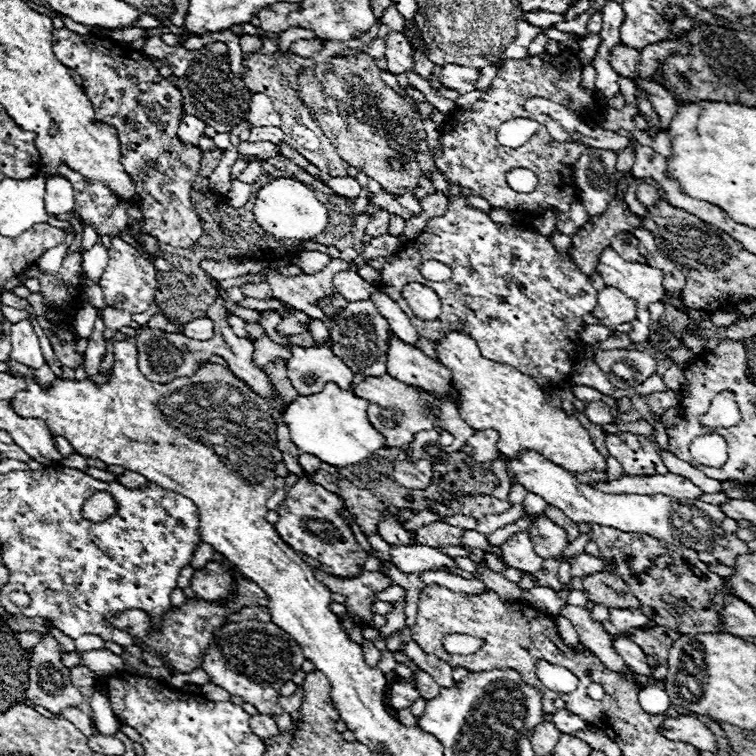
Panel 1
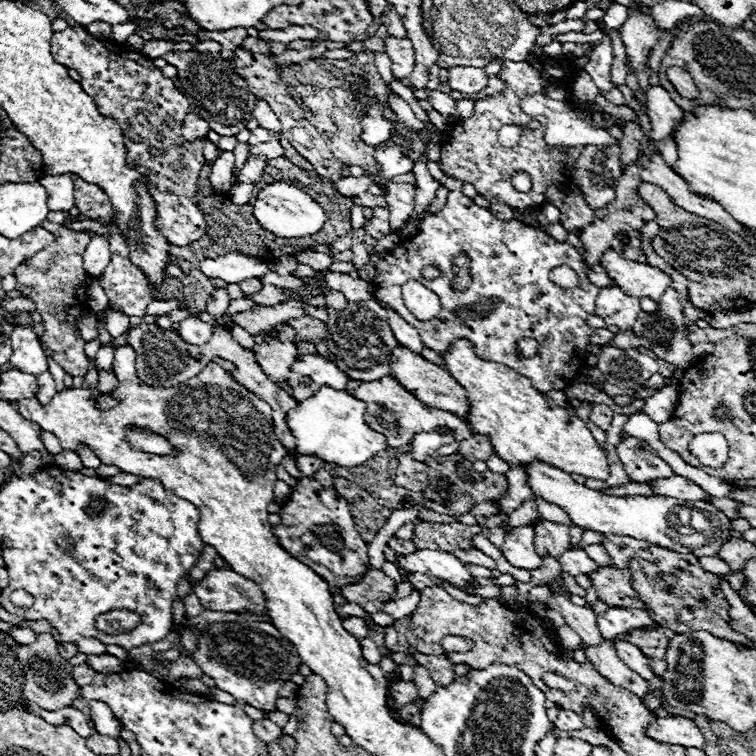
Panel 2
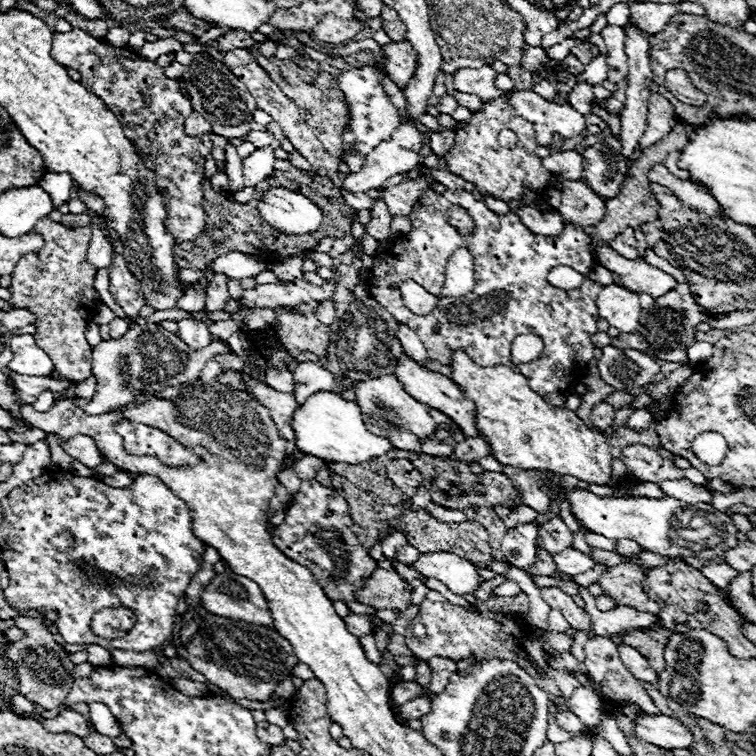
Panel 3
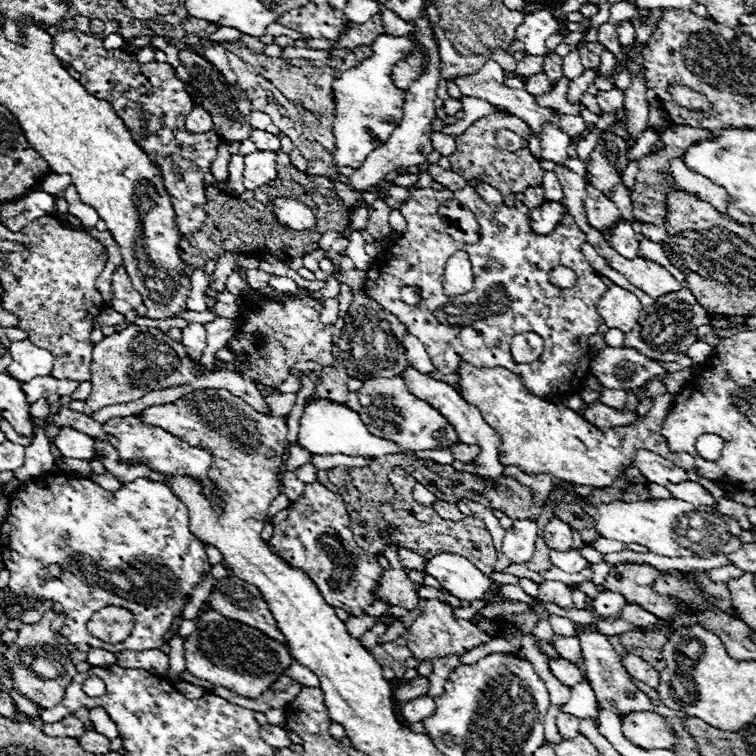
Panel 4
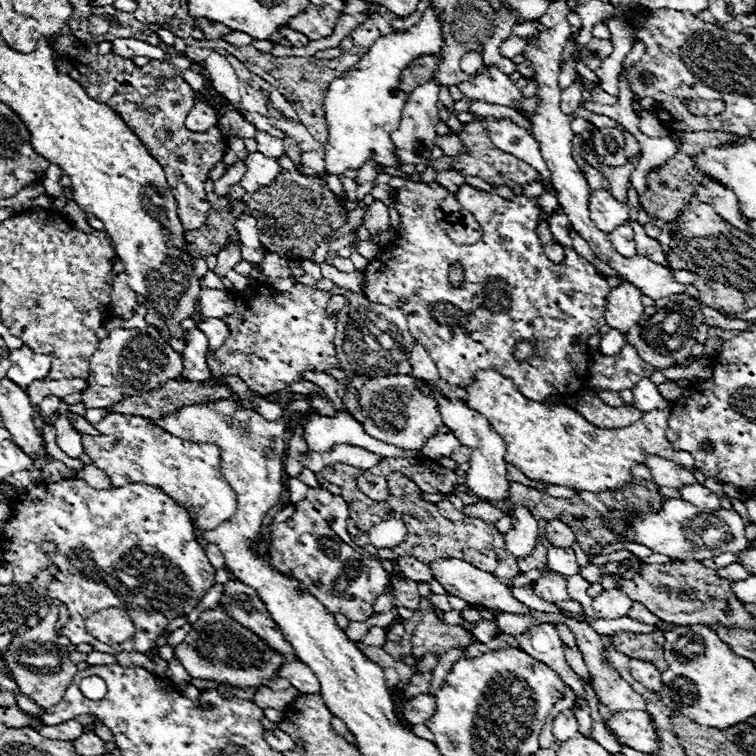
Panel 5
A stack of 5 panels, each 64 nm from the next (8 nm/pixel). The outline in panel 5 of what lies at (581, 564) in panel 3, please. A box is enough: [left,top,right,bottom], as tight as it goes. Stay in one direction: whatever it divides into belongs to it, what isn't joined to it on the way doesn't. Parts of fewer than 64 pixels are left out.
[548,548,580,576]

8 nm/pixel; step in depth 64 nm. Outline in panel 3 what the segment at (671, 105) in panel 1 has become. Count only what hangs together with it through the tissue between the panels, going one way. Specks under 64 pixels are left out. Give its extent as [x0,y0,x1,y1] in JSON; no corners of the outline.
[639,94,678,150]

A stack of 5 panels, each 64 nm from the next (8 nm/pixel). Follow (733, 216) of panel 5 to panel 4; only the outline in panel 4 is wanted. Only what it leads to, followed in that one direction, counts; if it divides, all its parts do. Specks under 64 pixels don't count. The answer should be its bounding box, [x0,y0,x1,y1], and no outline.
[672,160,730,214]

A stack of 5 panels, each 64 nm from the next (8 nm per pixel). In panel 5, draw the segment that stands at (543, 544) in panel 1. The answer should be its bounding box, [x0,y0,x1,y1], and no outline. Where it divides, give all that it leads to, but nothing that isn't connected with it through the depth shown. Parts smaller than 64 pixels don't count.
[546,520,576,548]

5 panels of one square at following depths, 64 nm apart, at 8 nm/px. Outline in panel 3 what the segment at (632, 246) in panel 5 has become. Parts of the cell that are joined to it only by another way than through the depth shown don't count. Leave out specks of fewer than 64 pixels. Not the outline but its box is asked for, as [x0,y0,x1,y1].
[610,228,638,260]

